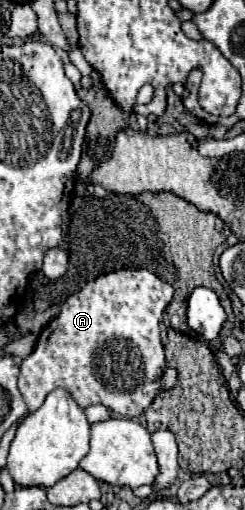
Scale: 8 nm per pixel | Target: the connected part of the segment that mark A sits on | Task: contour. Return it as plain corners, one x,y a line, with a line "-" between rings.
147,269
111,271
87,283
79,293
71,295
61,305
61,313
39,333
33,353
25,357
19,367
19,389
27,401
29,413
39,409
45,397
57,387
67,389
81,409
101,403
115,415
123,417
137,417
143,413
159,389
171,389
177,381
177,373
165,365
165,353
159,335
161,315
171,299
173,287

